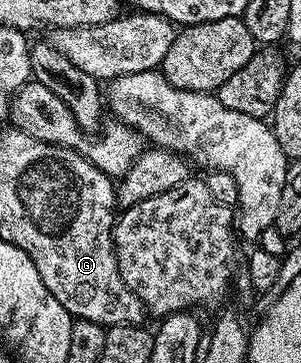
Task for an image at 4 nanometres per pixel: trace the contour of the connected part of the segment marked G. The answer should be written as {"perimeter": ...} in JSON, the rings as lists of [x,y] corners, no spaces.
{"perimeter":[[[71,152],[73,169],[83,177],[83,189],[85,189],[85,207],[71,229],[61,241],[69,239],[73,241],[73,247],[65,247],[65,253],[61,253],[63,243],[57,247],[51,245],[45,255],[37,255],[37,271],[43,278],[45,287],[49,287],[51,294],[65,307],[72,318],[82,321],[93,321],[98,325],[110,327],[113,325],[137,325],[145,317],[143,305],[137,299],[137,295],[121,279],[119,268],[115,262],[115,251],[110,236],[102,237],[99,234],[99,221],[107,217],[107,212],[113,209],[115,204],[115,185],[112,178],[106,177],[97,166],[91,164],[82,153]]]}

